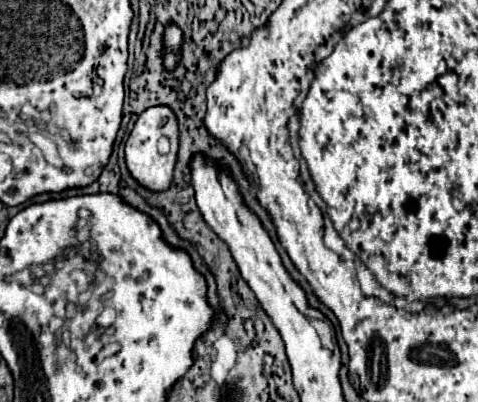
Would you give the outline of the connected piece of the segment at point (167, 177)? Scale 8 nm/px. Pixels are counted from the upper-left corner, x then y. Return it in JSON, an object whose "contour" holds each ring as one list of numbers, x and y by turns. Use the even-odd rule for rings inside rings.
{"contour":[[153,105,139,115,133,131,129,133,129,139,125,145,127,169,133,175,133,179,137,179,143,187,151,191,163,191,171,185,173,167,177,161,177,149,179,149,179,129,177,129,177,117,173,109,169,105],[161,137,167,137,171,141,171,149,165,155,161,155,157,149,157,143]]}

